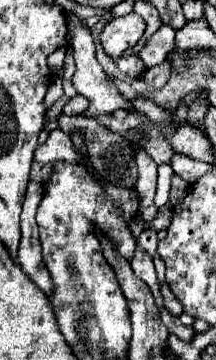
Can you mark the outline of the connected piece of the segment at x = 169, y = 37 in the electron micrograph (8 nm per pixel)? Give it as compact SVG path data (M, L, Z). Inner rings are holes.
M161 26L147 42L145 46L139 50L139 58L147 68L153 68L161 62L167 60L169 52L175 48L175 30L169 26Z

